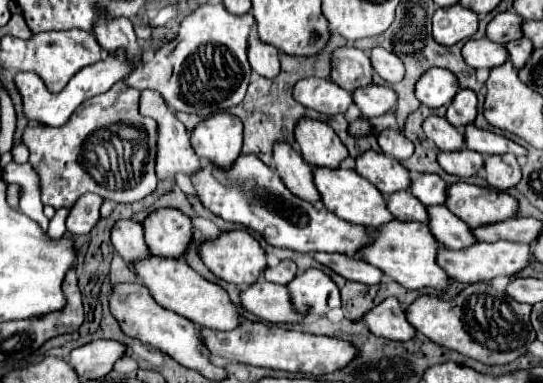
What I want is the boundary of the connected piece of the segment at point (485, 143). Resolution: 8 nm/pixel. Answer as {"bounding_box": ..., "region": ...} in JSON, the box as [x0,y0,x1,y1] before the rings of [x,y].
{"bounding_box":[465,125,527,157],"region":[[[475,125],[465,127],[465,141],[467,141],[467,149],[473,149],[473,151],[481,153],[483,157],[505,155],[505,153],[513,153],[515,157],[527,155],[527,149],[517,145],[515,141],[511,141],[511,139],[507,139],[503,135],[491,133],[491,131],[477,129]]]}

